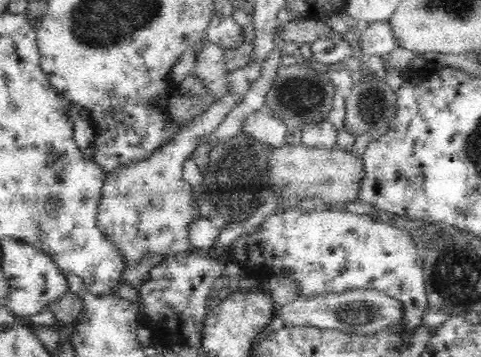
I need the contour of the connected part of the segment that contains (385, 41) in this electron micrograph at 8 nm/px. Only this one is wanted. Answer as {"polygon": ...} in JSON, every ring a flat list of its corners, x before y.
{"polygon":[[388,20,365,25,360,31,359,51,363,61,372,56,390,55,397,49,396,40,388,27]]}

